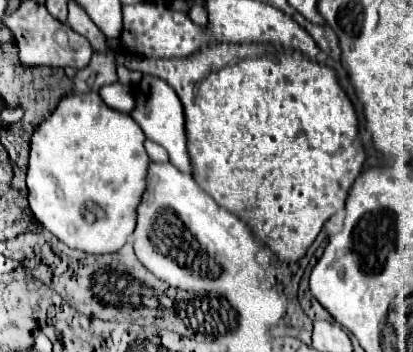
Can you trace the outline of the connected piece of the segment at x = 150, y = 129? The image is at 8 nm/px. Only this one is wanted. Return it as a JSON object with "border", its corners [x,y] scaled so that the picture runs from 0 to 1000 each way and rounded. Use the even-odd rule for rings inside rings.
{"border":[[[283,185],[283,219],[288,219],[288,236],[298,241],[327,241],[327,310],[312,321],[327,349],[346,366],[356,401],[351,401],[351,423],[366,446],[366,457],[404,457],[404,435],[409,435],[409,457],[443,480],[448,491],[462,491],[462,463],[458,463],[458,446],[453,446],[453,418],[448,418],[448,338],[443,338],[443,298],[429,276],[429,264],[404,241],[404,230],[385,224],[385,219],[370,219],[370,213],[356,213],[346,207],[341,219],[341,202],[322,202],[322,196],[308,196],[303,185]],[[375,406],[385,412],[375,412]],[[400,423],[404,429],[400,429]]]}

